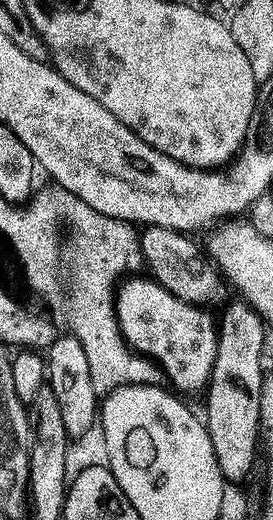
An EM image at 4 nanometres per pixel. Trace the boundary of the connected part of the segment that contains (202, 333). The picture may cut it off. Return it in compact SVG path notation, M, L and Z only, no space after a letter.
M140 278L125 279L116 293L116 316L120 319L124 341L133 352L155 362L159 371L168 375L167 383L177 393L185 397L196 396L199 392L201 395L212 383L214 362L218 358L217 317L212 317L208 313L211 311L203 307L176 298L155 279L136 279Z

